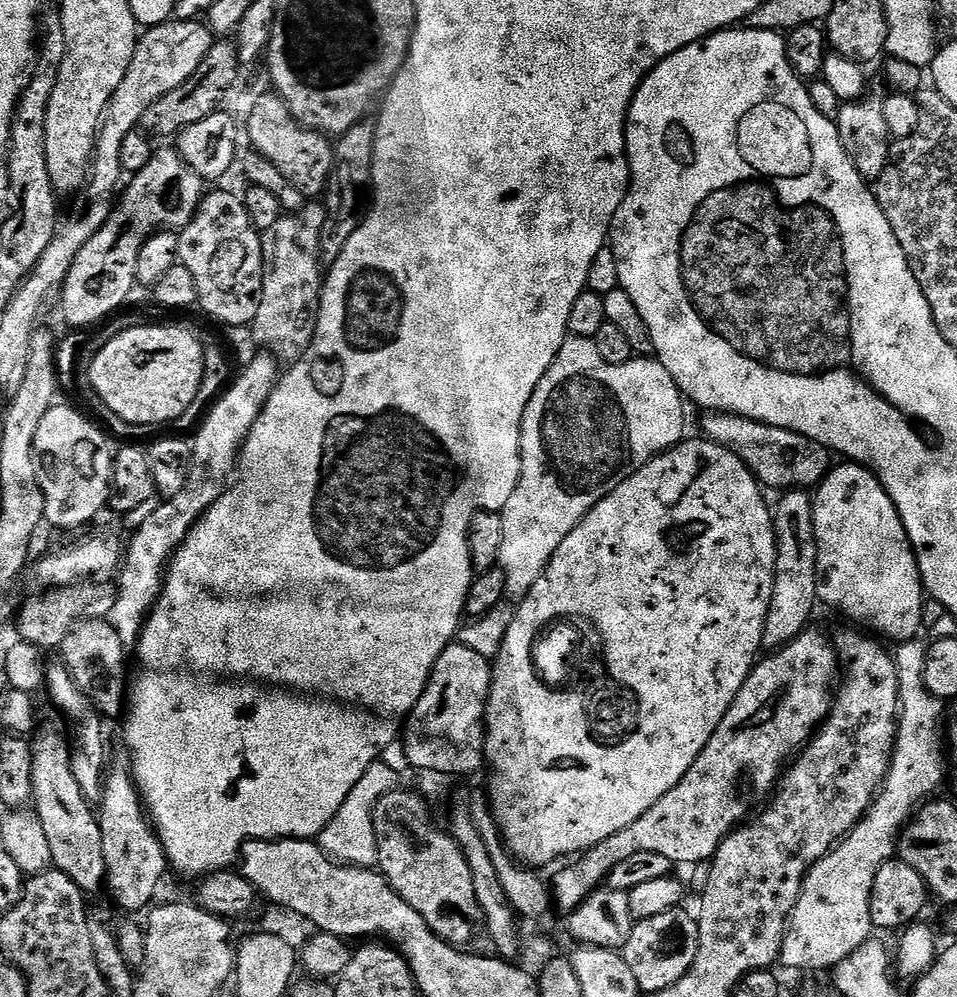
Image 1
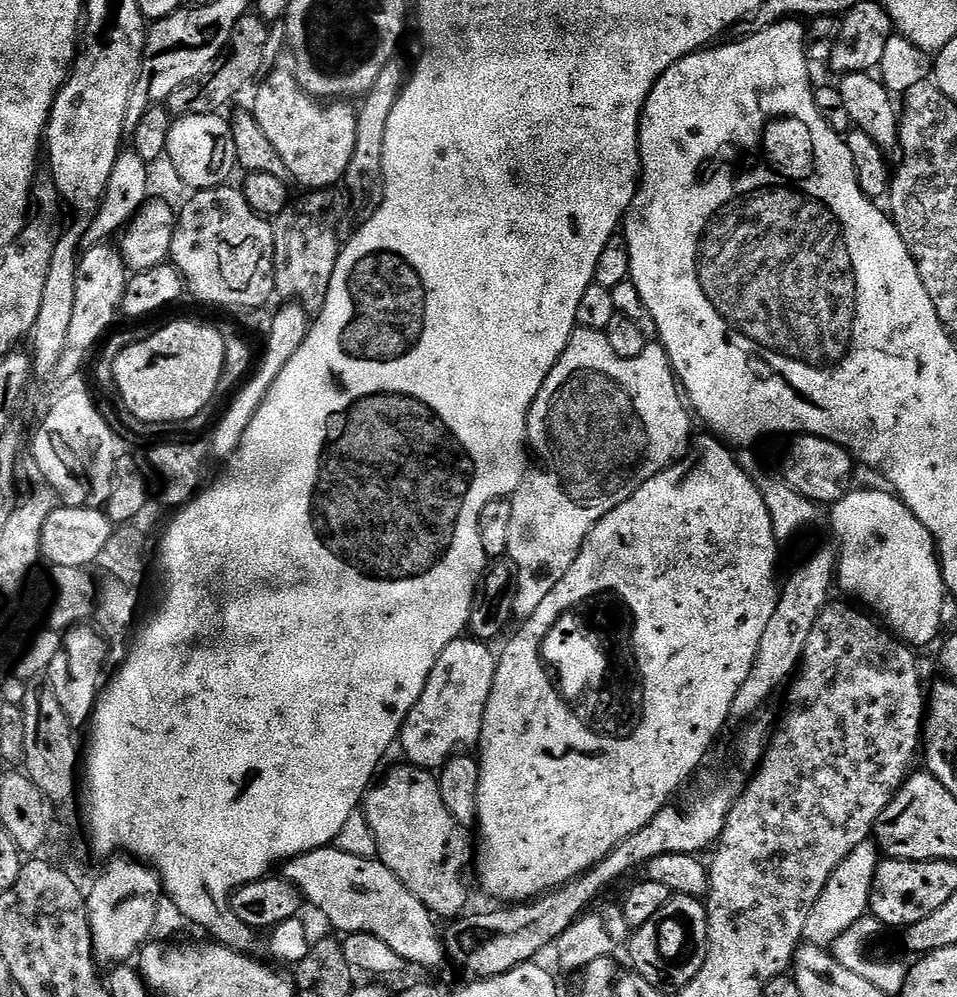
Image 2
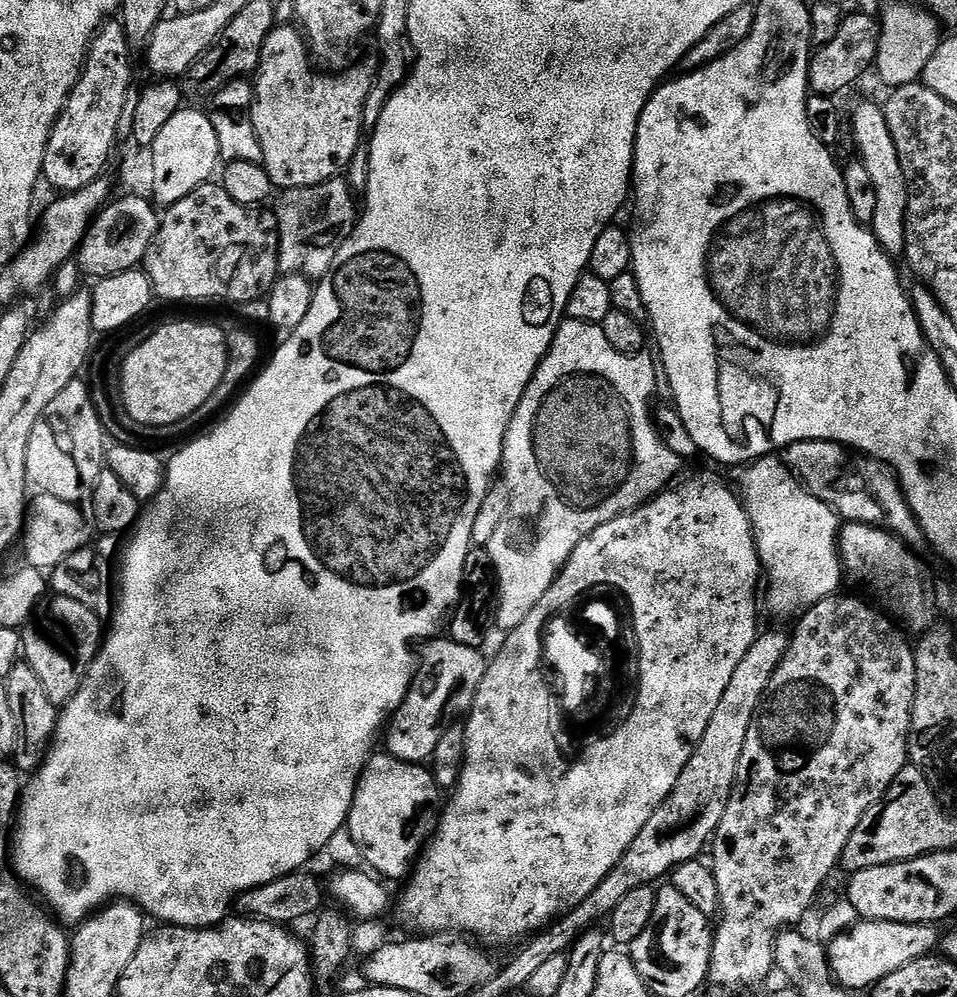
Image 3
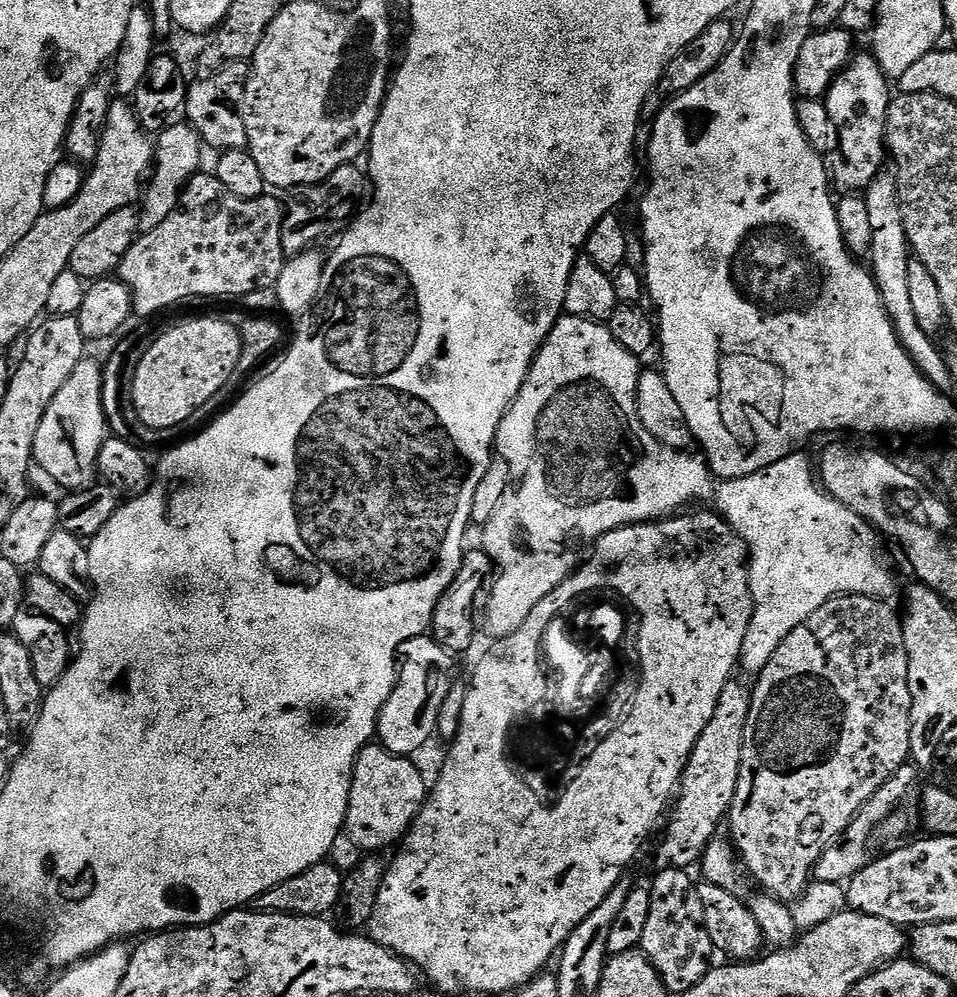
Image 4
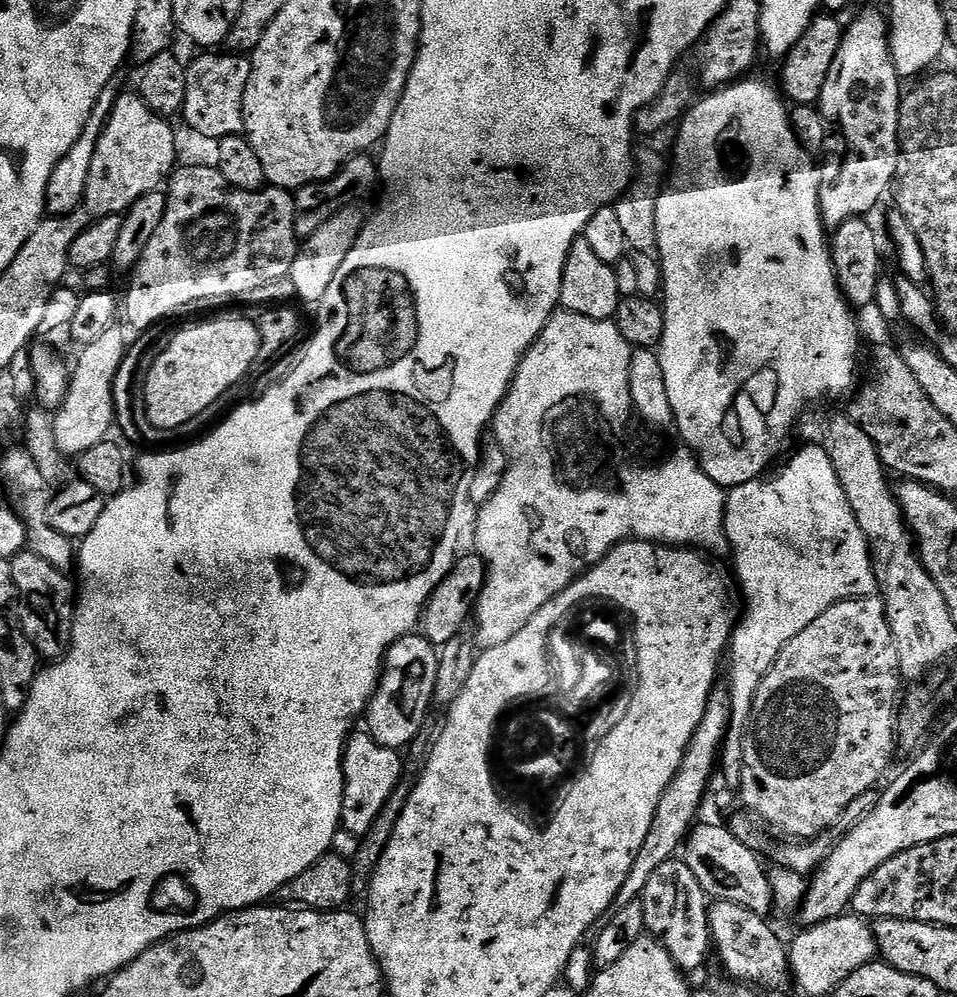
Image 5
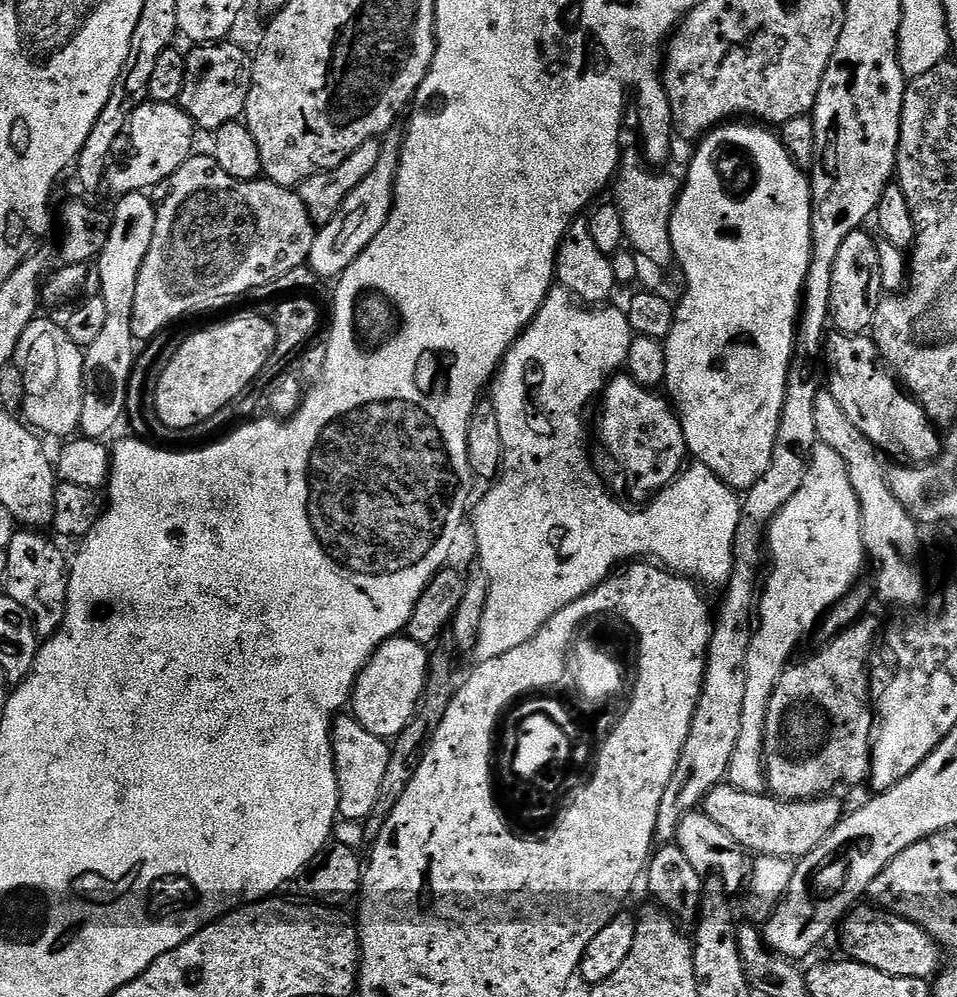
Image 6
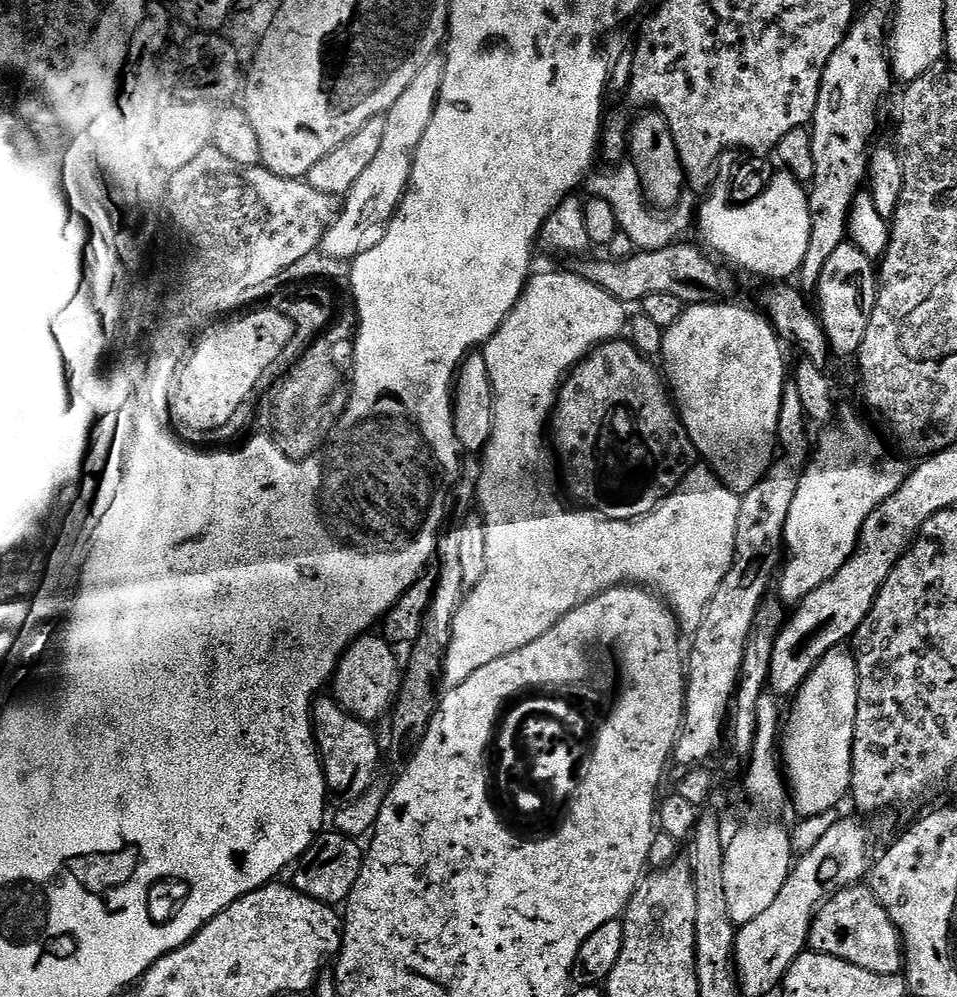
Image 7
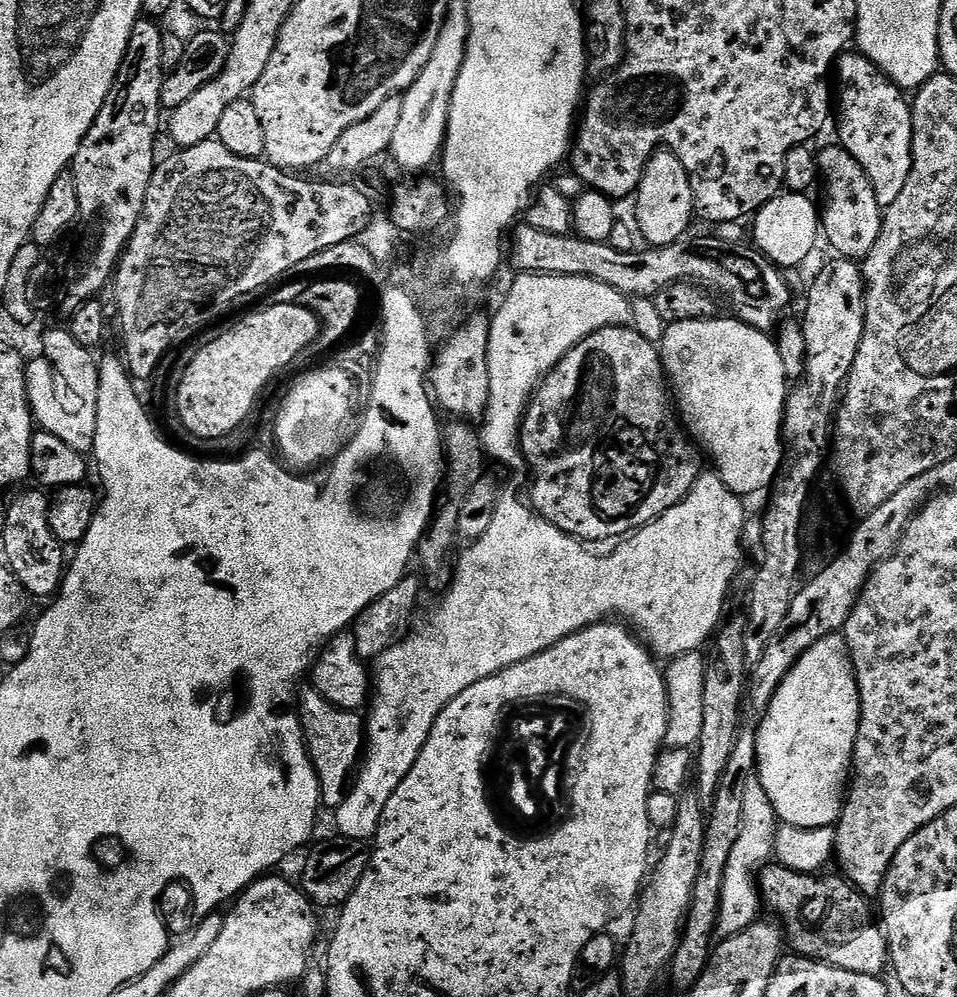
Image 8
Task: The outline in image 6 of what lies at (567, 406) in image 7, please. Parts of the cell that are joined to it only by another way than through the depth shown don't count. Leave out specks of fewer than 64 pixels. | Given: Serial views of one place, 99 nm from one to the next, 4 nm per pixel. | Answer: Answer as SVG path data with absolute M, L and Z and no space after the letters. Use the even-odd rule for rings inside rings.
M616 374L605 384L598 400L598 405L600 404L600 440L604 443L609 458L624 471L624 480L628 483L629 494L636 500L641 499L640 501L667 488L680 475L690 456L688 443L680 425L680 417L676 415L663 395L660 397L655 396L656 394L653 389L644 388L629 374Z

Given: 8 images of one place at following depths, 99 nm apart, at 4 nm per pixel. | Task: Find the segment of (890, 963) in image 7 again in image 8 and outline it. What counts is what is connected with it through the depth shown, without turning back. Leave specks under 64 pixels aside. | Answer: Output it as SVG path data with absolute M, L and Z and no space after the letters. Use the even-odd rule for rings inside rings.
M779 862L761 867L758 873L758 887L763 907L767 911L769 908L777 916L773 917L782 925L787 947L795 955L804 956L808 960L817 960L842 970L854 970L854 974L880 976L883 968L887 969L890 964L888 937L885 936L883 927L874 915L873 905L872 908L868 905L871 904L869 897L863 896L857 888L853 888L848 883L847 879L839 875L836 875L837 877L824 875L795 872Z

